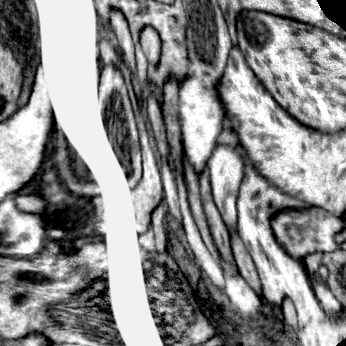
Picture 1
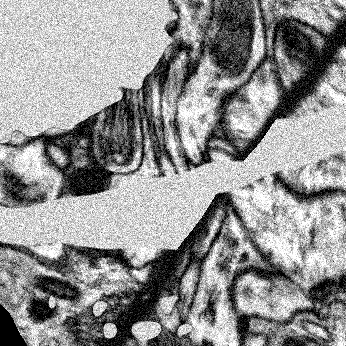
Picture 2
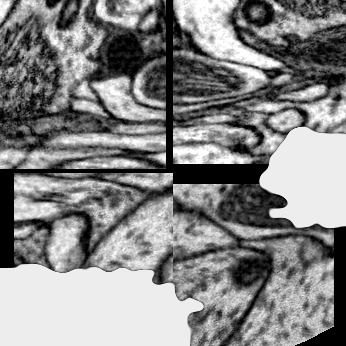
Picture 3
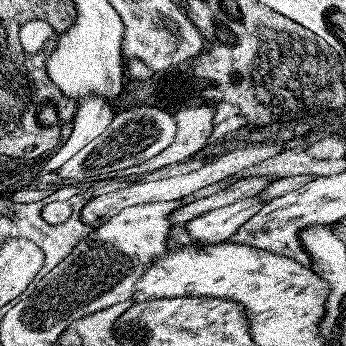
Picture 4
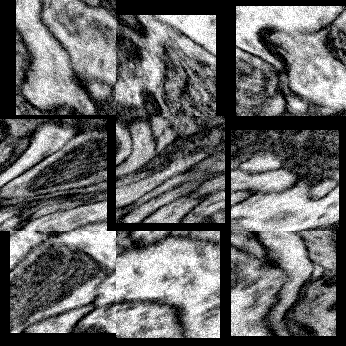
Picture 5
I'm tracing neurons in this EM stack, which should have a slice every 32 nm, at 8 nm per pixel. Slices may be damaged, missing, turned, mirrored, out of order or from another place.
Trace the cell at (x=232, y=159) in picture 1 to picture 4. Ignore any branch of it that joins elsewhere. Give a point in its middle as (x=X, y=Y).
(x=217, y=226)

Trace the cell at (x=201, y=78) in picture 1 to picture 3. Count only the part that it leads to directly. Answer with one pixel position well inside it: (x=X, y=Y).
(x=252, y=208)

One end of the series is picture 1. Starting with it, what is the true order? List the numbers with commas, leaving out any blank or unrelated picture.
1, 2, 3, 4, 5

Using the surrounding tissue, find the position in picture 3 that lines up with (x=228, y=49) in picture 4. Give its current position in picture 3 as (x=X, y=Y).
(x=69, y=26)

